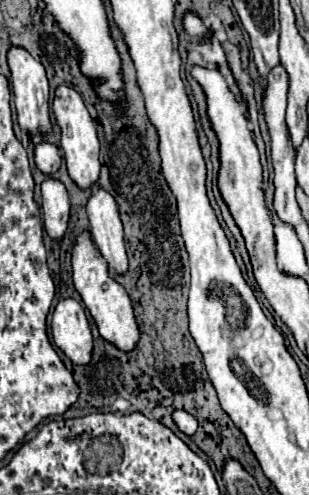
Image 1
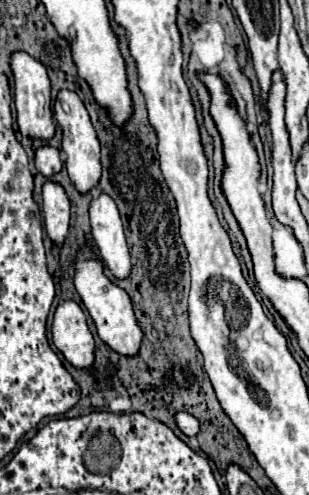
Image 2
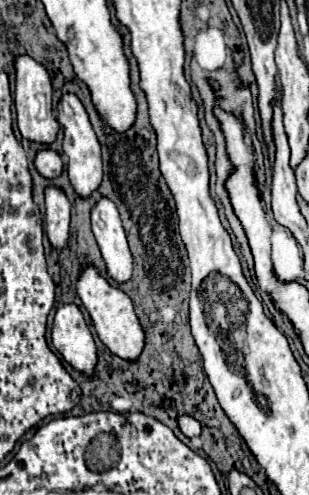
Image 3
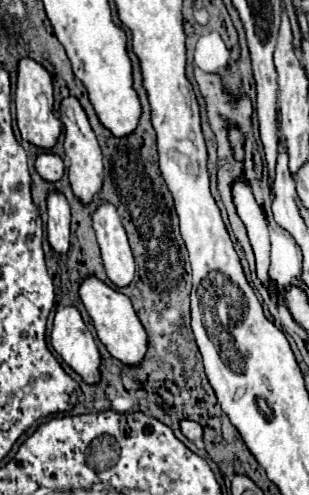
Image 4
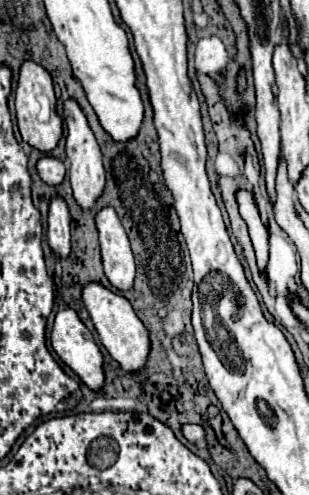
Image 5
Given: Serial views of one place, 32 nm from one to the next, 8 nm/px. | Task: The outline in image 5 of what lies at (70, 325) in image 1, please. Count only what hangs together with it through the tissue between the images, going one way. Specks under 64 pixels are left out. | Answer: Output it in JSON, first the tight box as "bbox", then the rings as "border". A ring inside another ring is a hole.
{"bbox":[50,308,104,392],"border":[[[66,308],[62,312],[56,314],[54,320],[54,328],[52,328],[52,336],[50,336],[50,344],[54,348],[54,352],[58,354],[58,358],[74,372],[80,376],[80,380],[94,392],[100,392],[104,386],[104,356],[100,352],[100,348],[94,342],[94,336],[90,334],[90,330],[80,322],[78,314],[72,308]]]}

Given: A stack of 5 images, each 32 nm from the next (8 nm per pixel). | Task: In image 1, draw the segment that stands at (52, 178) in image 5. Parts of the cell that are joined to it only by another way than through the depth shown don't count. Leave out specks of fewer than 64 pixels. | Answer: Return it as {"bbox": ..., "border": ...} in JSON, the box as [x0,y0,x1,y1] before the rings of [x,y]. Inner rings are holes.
{"bbox":[34,142,62,176],"border":[[[42,142],[42,144],[36,146],[34,154],[36,154],[36,168],[40,172],[44,172],[46,176],[50,176],[52,172],[58,172],[62,158],[60,158],[60,152],[58,152],[56,146]]]}

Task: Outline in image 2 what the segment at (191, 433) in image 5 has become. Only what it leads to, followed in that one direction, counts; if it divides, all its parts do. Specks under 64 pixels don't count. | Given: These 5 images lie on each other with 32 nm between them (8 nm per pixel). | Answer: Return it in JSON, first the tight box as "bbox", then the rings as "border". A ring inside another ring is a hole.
{"bbox":[176,412,200,436],"border":[[[178,412],[178,414],[176,414],[176,424],[178,424],[178,428],[180,428],[186,436],[196,436],[196,434],[200,432],[200,422],[198,422],[192,414]]]}

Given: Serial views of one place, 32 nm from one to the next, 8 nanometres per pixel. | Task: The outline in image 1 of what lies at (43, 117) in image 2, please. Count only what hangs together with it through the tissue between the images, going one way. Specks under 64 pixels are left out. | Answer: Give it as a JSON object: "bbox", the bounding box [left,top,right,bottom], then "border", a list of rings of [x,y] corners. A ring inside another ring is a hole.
{"bbox":[8,48,52,134],"border":[[[12,48],[8,52],[8,66],[12,72],[12,90],[14,90],[14,104],[18,112],[18,124],[28,134],[48,134],[52,132],[50,122],[50,84],[46,78],[44,66],[34,60],[24,48]]]}

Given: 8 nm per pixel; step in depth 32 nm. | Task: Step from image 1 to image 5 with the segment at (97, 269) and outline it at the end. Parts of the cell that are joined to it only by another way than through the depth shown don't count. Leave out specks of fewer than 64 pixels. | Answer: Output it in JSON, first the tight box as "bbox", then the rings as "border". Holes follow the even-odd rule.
{"bbox":[82,282,150,372],"border":[[[90,282],[82,290],[82,298],[84,298],[86,310],[88,310],[94,326],[96,326],[96,332],[98,332],[98,338],[100,338],[102,346],[120,364],[120,368],[124,372],[144,370],[146,364],[148,364],[148,356],[150,356],[150,338],[148,338],[146,326],[134,314],[130,302],[126,298],[114,294],[112,290],[104,288],[102,284],[96,284],[96,282]]]}

